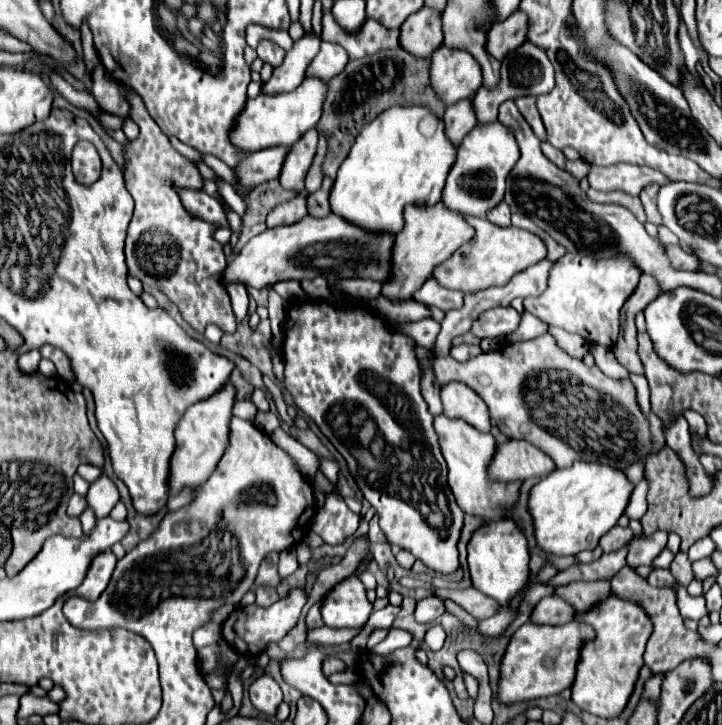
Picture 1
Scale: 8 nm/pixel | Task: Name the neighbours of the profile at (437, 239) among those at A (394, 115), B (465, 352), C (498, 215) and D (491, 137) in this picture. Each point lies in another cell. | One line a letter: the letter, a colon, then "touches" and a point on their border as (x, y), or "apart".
A: touches (412, 204)
B: apart
C: apart
D: touches (452, 209)

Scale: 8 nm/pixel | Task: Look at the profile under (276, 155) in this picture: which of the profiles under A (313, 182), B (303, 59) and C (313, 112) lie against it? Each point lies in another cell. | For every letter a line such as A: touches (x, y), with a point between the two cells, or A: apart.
A: apart
B: apart
C: touches (266, 147)

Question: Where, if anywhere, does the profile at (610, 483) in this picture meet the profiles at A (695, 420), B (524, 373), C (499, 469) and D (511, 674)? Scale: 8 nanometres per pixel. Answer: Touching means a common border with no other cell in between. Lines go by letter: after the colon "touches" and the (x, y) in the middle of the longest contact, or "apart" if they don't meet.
A: apart
B: touches (594, 462)
C: touches (547, 474)
D: apart

